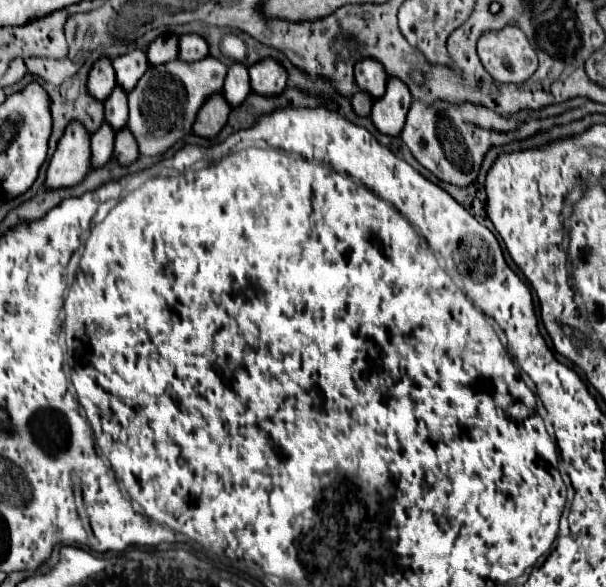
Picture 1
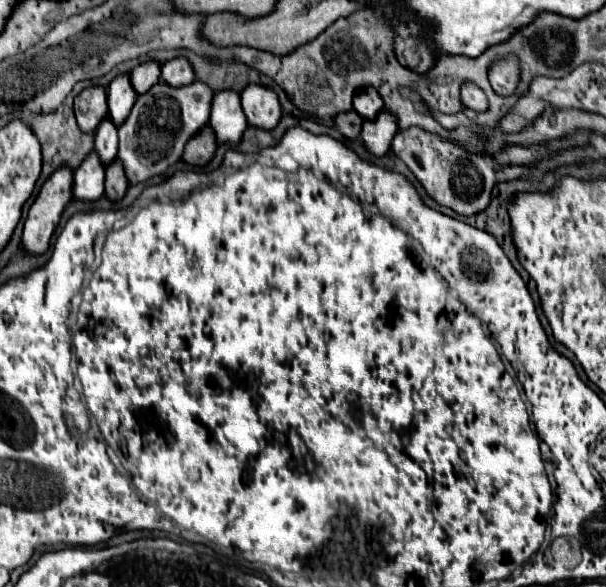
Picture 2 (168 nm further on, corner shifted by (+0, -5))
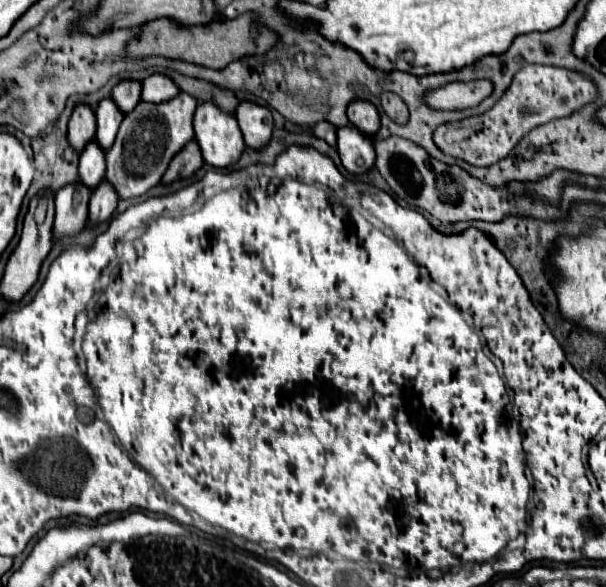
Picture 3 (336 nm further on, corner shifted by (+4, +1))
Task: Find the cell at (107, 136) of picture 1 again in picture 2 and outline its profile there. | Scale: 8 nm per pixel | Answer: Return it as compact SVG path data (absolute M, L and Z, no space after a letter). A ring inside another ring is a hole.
M91 152L75 170L75 198L79 200L97 200L105 192L105 164Z

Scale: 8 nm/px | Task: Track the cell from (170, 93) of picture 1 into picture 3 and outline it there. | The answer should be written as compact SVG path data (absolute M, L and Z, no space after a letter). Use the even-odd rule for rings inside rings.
M181 92L177 98L173 98L173 102L163 102L163 104L139 102L137 108L123 118L115 144L105 154L107 162L105 180L115 188L121 200L139 198L161 180L173 156L181 152L187 142L193 140L191 122L195 108L197 100Z

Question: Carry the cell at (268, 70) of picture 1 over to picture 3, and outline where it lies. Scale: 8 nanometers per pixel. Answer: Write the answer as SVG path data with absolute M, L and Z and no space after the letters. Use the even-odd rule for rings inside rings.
M243 102L243 106L237 108L237 122L247 148L263 150L269 144L273 132L273 118L269 108Z

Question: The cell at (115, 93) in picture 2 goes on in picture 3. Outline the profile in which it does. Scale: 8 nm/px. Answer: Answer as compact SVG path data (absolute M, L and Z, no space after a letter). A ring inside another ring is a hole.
M105 98L97 110L95 110L95 120L97 120L97 132L95 132L95 142L103 152L107 152L113 146L113 140L117 136L117 126L121 124L121 110L113 106L111 98Z

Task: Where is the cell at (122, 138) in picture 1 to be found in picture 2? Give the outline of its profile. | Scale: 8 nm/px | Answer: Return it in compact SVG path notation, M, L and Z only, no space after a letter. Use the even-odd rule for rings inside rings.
M115 158L109 166L107 166L107 180L105 180L105 194L111 200L119 200L125 196L125 190L129 186L129 180L125 176L123 170L123 162L119 158Z

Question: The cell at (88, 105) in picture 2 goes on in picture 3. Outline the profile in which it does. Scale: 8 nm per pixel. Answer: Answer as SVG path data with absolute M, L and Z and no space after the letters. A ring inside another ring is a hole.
M77 106L69 120L69 134L67 134L71 148L81 152L87 146L87 142L93 140L93 130L95 130L95 112L89 106Z

